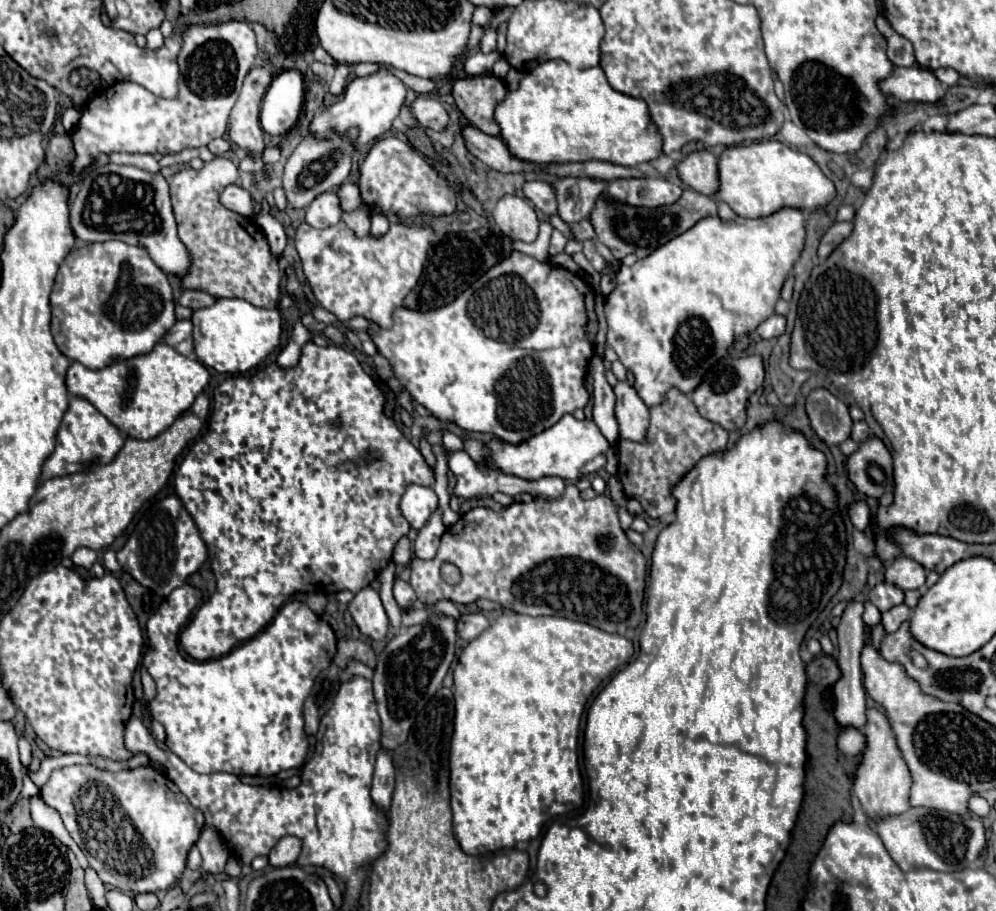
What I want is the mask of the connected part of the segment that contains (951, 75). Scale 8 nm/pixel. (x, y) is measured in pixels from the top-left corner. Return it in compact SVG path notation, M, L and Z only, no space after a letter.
M936 69L934 73L936 73L938 81L942 81L948 87L958 85L958 81L960 81L960 73L956 73L956 69Z

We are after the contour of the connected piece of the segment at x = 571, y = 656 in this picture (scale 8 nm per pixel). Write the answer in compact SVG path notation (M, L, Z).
M514 611L502 613L478 639L470 641L466 649L462 651L460 659L454 669L454 735L450 741L449 767L450 767L450 793L452 793L452 813L454 813L454 837L468 855L484 855L494 853L500 849L512 849L520 841L530 841L540 835L542 827L556 815L576 811L582 807L582 777L578 769L578 729L580 729L580 717L584 713L588 697L594 693L594 689L616 669L624 667L628 659L632 657L634 647L632 641L628 641L622 635L612 635L606 631L600 631L588 623L570 621L564 617L530 617L520 615Z

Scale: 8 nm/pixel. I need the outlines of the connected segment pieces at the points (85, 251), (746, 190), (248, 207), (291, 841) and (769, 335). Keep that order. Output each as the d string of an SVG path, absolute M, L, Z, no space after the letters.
M122 241L92 243L70 251L66 261L58 269L56 283L50 295L50 309L52 309L50 327L58 349L70 361L80 361L88 369L104 369L114 361L148 353L176 323L174 295L168 277L148 257L148 253L142 247L126 245Z
M774 139L728 147L720 157L718 171L720 189L714 197L728 203L746 219L768 217L782 207L824 209L836 197L834 183L822 173L810 155Z
M228 185L222 193L220 193L220 203L226 209L232 209L234 213L242 215L242 217L252 217L252 197L246 189L238 187L238 185Z
M282 837L276 847L268 855L268 865L270 867L286 867L294 865L302 849L302 841L298 837Z
M772 315L770 319L766 319L766 321L756 329L756 333L758 333L762 339L776 339L776 337L780 337L784 331L786 331L786 317L784 317L784 315Z

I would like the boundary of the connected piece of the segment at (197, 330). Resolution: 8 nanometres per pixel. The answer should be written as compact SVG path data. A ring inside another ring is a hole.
M218 299L214 305L196 309L194 323L194 353L198 361L218 373L242 375L258 367L282 339L282 317L278 309L260 309L244 299Z

